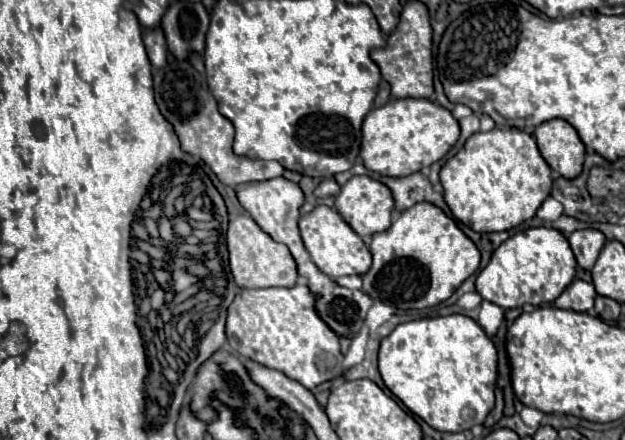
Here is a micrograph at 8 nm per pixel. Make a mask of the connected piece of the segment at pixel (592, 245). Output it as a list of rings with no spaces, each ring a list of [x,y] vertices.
[[[580,229],[580,231],[574,231],[568,237],[568,241],[578,265],[584,269],[592,269],[606,243],[606,237],[598,229]]]

